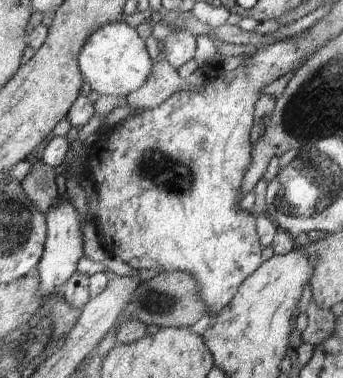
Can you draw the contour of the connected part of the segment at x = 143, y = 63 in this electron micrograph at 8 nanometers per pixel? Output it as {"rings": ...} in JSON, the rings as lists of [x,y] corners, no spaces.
{"rings":[[[123,20],[105,24],[89,34],[78,57],[80,72],[91,90],[96,90],[101,96],[119,96],[122,100],[144,84],[153,62],[137,30]]]}

